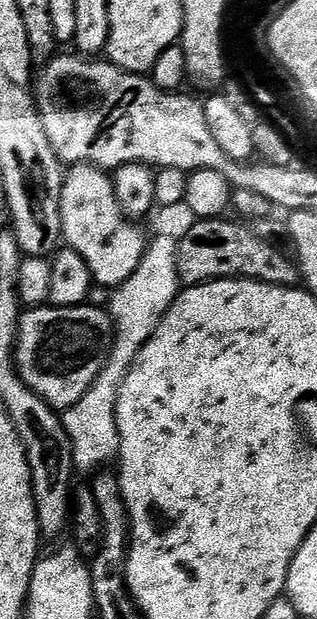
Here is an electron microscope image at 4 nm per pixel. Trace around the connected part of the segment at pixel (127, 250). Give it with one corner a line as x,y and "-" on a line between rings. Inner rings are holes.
74,165
65,172
60,218
67,248
78,251
78,255
86,259
93,282
109,291
134,275
138,263
142,263
142,255
148,250
149,234
144,234
136,226
139,224
126,216
118,203
112,177
95,165

